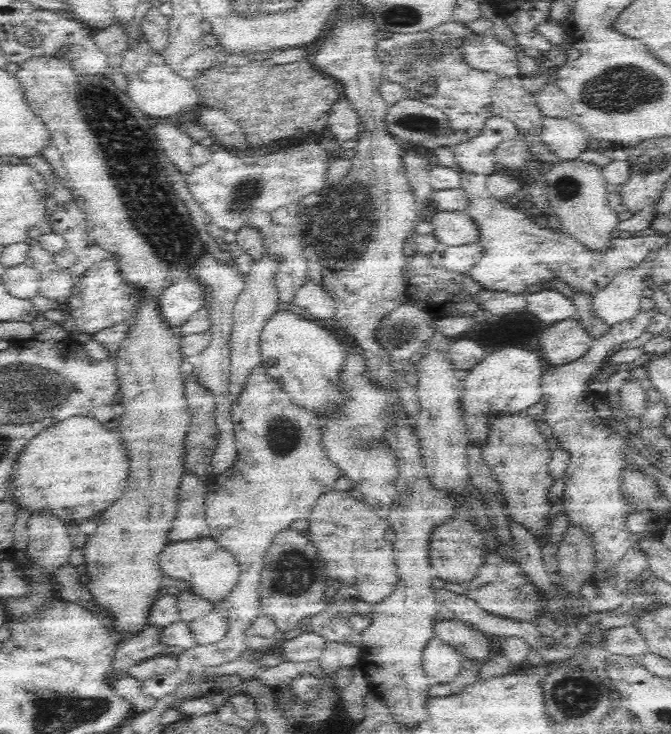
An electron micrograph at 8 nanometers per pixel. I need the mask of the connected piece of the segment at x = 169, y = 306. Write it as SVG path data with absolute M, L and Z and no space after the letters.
M193 275L169 286L160 298L160 315L170 327L181 327L192 319L205 304L206 290L202 290L200 282Z

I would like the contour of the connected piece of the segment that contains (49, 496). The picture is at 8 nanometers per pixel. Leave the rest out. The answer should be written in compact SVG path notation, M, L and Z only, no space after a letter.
M74 416L45 428L17 456L11 476L13 502L30 513L51 512L68 527L79 526L86 518L98 519L112 502L115 503L124 494L127 487L129 460L120 438L90 416Z

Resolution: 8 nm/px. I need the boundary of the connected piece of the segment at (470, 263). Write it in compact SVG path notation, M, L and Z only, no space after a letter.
M478 243L444 247L442 253L440 265L448 271L464 276L470 274L470 270L483 256L482 247Z

